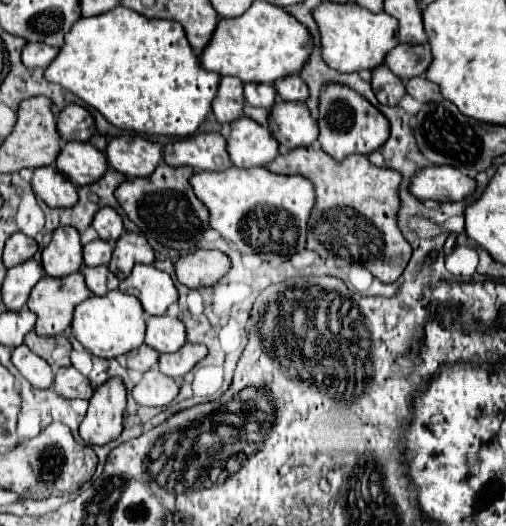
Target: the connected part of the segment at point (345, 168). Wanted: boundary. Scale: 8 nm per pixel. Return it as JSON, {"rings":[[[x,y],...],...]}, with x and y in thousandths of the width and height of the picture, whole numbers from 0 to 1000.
{"rings":[[[630,276],[591,279],[567,295],[551,295],[543,310],[532,310],[532,325],[599,333],[623,352],[626,378],[611,413],[607,473],[630,481],[638,492],[658,492],[666,508],[706,500],[757,538],[777,538],[792,527],[816,473],[785,428],[792,394],[792,333],[785,325],[741,317],[721,295],[694,295],[694,302],[666,310]]]}

